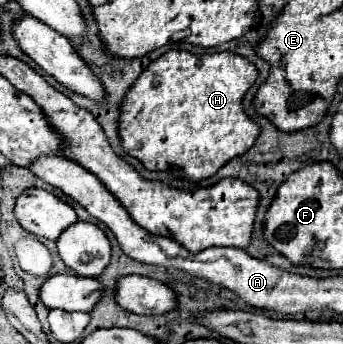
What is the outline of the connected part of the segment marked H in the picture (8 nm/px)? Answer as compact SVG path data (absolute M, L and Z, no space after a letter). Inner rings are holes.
M169 50L157 60L153 60L141 78L133 82L129 92L121 102L119 112L119 138L121 148L137 158L147 170L167 170L171 166L185 172L191 182L201 182L211 178L221 166L231 158L245 154L257 140L259 126L247 118L241 106L241 98L257 80L257 68L231 52L215 52L195 56L185 50Z

